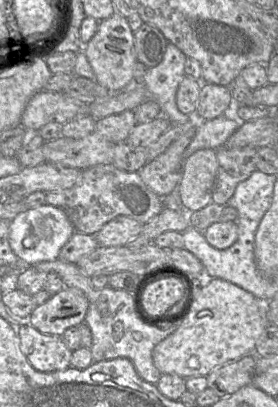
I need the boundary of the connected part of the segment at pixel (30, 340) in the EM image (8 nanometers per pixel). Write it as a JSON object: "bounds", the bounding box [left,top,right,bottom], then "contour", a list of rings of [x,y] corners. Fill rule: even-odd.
{"bounds":[17,324,72,372],"contour":[[[27,324],[17,328],[20,348],[33,368],[41,372],[55,372],[71,366],[72,352],[60,336],[41,333]]]}

